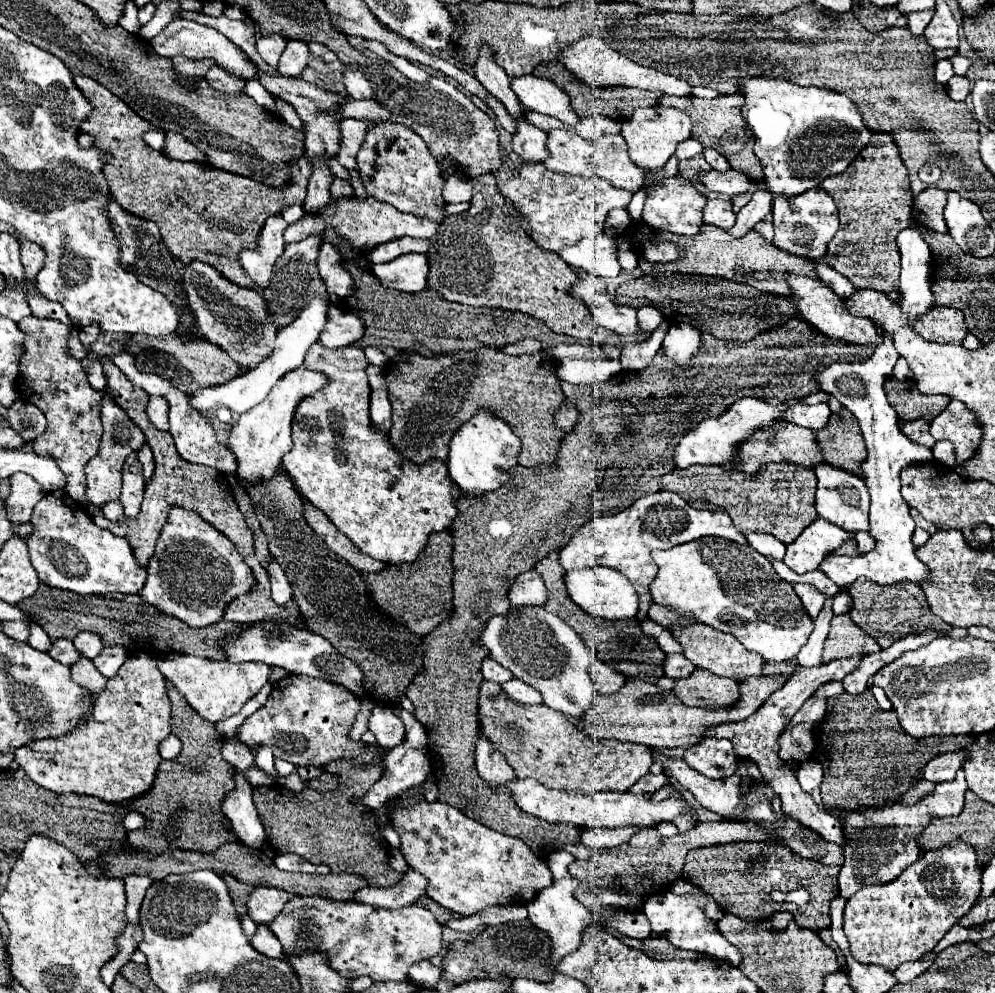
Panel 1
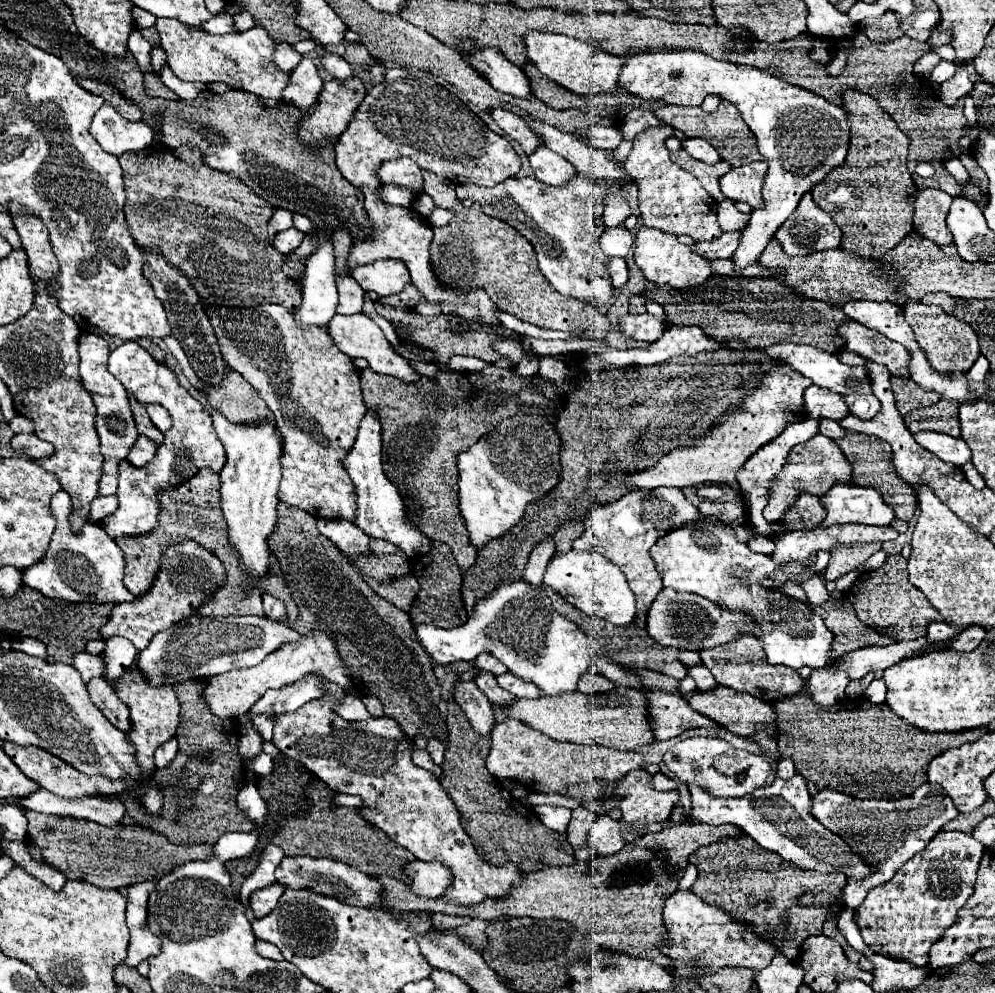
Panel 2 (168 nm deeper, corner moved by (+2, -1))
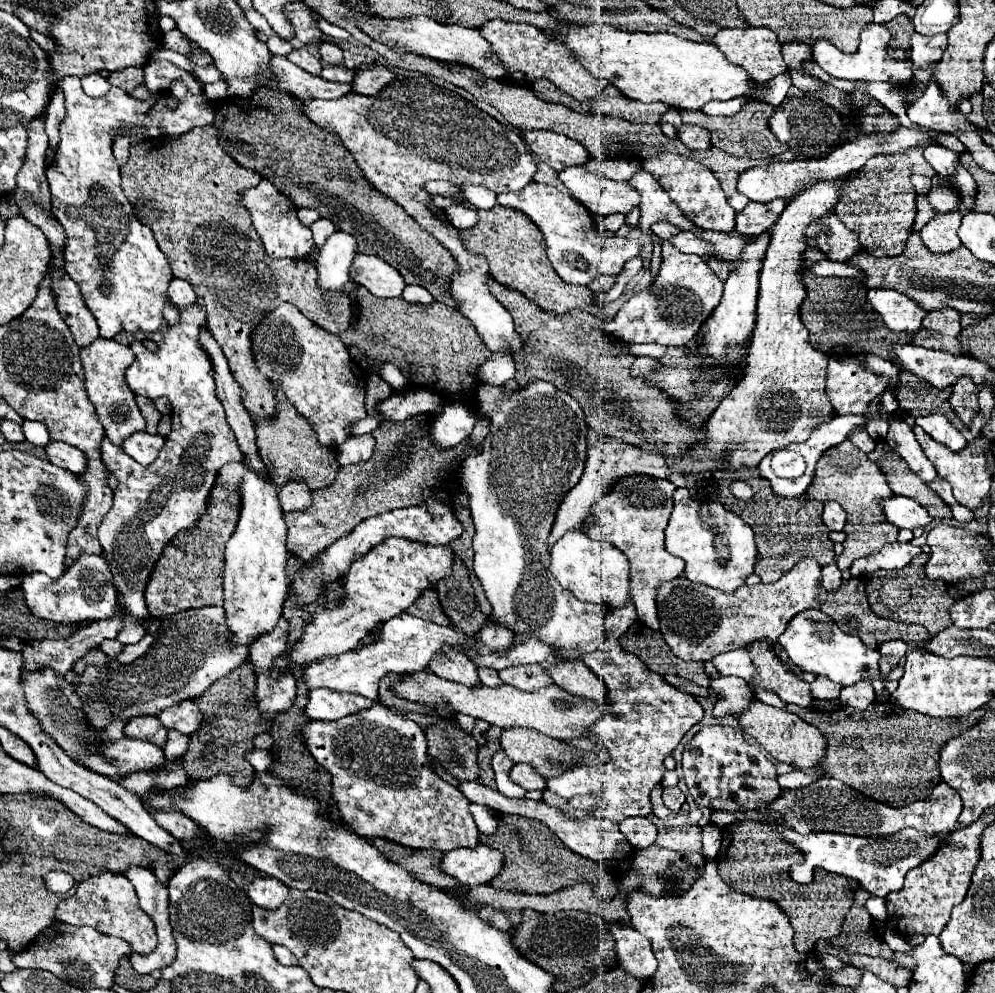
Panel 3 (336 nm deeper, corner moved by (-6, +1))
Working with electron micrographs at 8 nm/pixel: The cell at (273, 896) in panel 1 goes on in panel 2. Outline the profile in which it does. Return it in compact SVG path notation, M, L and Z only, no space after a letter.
M273 883L273 885L265 887L265 889L255 891L255 893L251 895L251 899L249 899L249 901L251 901L253 915L259 919L259 917L271 913L271 909L275 909L275 905L277 905L279 897L283 895L283 891L285 891L285 887L279 885L279 883Z

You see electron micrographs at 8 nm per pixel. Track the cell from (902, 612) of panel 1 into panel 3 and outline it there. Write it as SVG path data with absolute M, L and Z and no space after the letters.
M921 553L913 557L913 561L903 569L893 571L875 571L863 575L863 583L867 587L869 605L875 611L875 615L891 621L903 621L903 623L919 623L923 625L931 635L937 635L945 627L951 627L953 621L949 617L949 607L955 603L955 599L949 595L945 583L931 583L927 575L923 575L923 565L927 563L927 553Z

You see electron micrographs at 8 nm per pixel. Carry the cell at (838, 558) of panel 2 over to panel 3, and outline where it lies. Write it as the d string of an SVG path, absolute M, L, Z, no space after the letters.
M843 441L841 445L831 447L819 459L817 475L807 487L807 499L821 503L837 501L847 513L847 523L843 529L847 539L843 541L843 553L837 557L837 565L841 571L847 571L855 559L873 555L885 545L897 541L899 529L887 523L883 519L883 511L879 511L879 499L889 499L891 495L893 491L889 489L883 471L851 441Z

